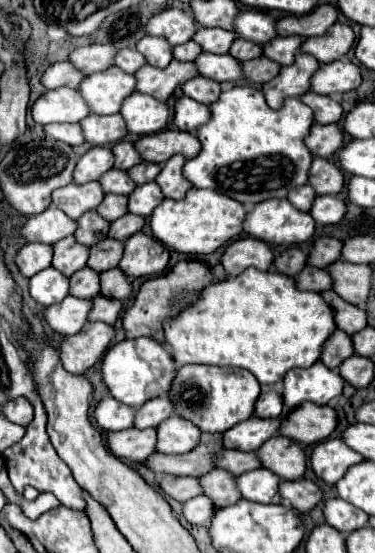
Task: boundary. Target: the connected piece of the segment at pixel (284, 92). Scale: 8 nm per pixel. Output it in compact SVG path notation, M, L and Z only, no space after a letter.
M305 52L295 56L295 64L283 66L279 76L263 84L265 100L271 108L279 110L289 96L303 96L311 90L311 76L321 68L321 64Z

